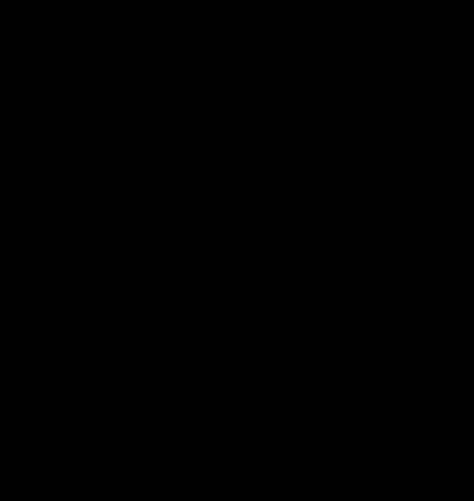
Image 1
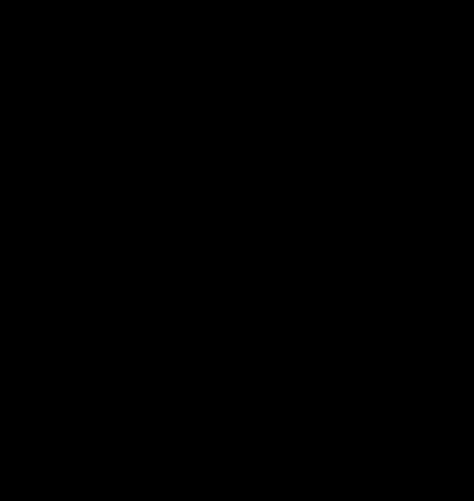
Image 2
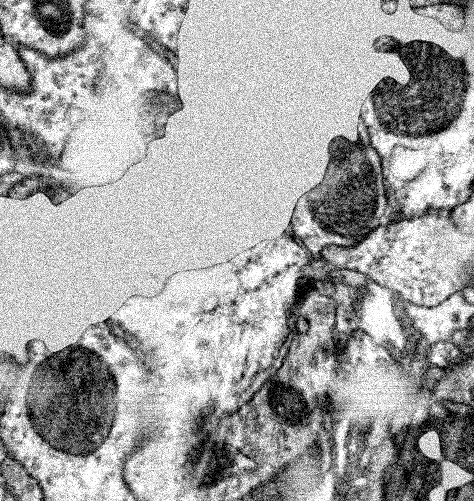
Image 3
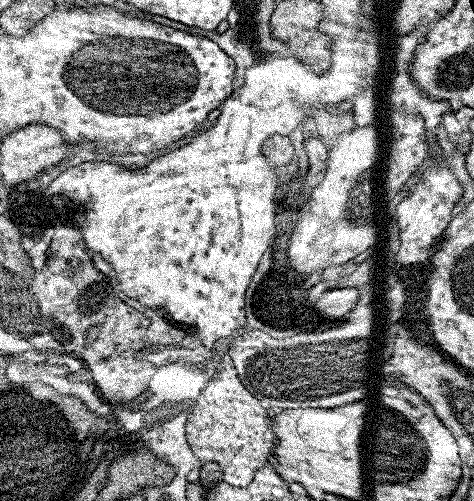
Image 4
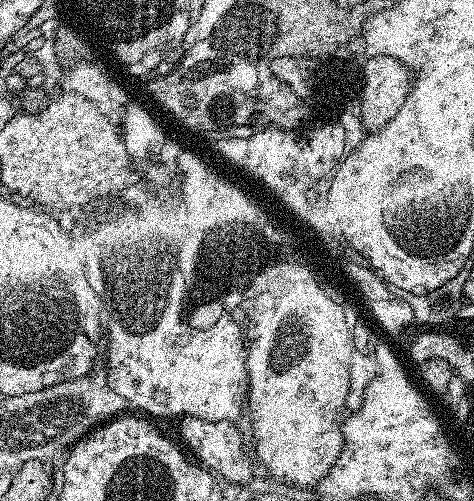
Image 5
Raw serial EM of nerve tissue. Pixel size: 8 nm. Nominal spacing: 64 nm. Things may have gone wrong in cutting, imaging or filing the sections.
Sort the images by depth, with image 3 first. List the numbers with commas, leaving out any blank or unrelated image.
3, 4, 5

